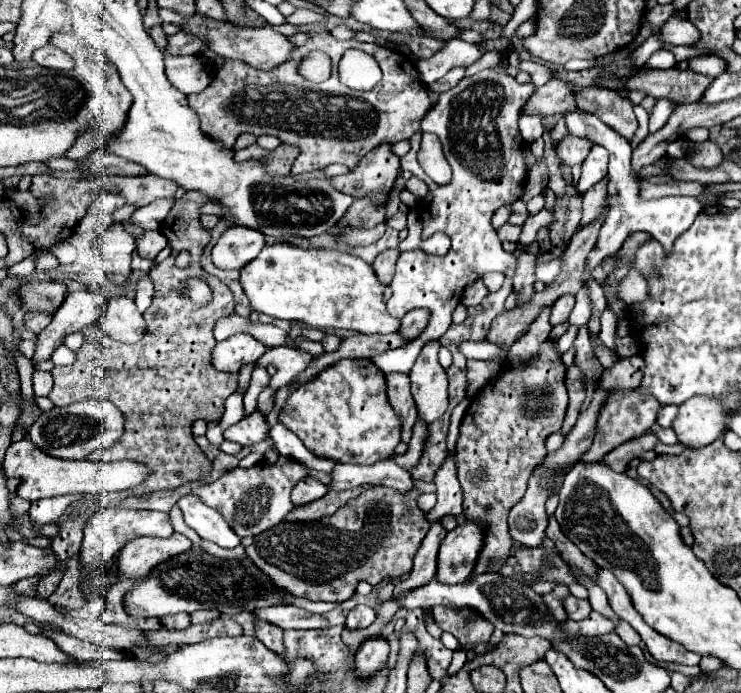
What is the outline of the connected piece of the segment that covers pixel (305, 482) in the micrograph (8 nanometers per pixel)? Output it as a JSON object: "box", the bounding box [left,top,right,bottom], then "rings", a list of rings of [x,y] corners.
{"box":[291,478,327,506],"rings":[[[303,478],[291,492],[293,506],[305,506],[307,502],[315,502],[327,494],[327,486],[315,478]]]}

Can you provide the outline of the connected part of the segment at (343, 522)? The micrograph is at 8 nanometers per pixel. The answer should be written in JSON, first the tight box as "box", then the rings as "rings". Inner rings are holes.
{"box":[245,486,429,602],"rings":[[[375,486],[333,516],[313,522],[281,522],[269,528],[245,552],[249,550],[249,560],[291,594],[307,600],[345,602],[359,580],[379,584],[385,576],[399,578],[411,572],[413,558],[429,530],[427,514],[417,506],[419,496],[417,488],[401,492]]]}

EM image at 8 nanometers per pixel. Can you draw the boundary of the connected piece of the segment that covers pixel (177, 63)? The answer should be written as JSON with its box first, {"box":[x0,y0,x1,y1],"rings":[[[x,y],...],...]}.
{"box":[165,56,211,94],"rings":[[[165,56],[165,74],[181,94],[201,92],[211,76],[205,72],[205,62],[199,56]]]}

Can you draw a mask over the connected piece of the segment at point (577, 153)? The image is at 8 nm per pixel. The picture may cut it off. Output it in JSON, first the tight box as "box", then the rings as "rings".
{"box":[555,136,591,168],"rings":[[[565,136],[557,146],[555,152],[561,160],[563,166],[573,168],[573,166],[581,166],[583,160],[587,158],[589,150],[591,150],[591,142],[585,138],[575,138],[575,136]]]}

